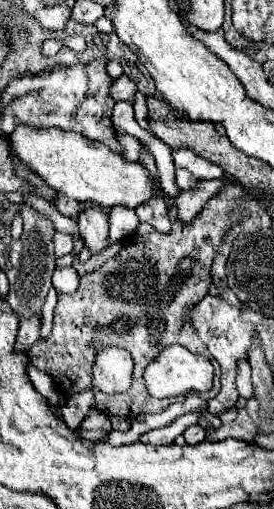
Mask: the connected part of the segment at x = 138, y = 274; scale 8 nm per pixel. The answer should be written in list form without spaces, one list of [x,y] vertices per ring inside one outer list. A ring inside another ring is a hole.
[[[231,181],[223,185],[221,193],[205,203],[191,225],[181,225],[177,221],[177,207],[171,207],[173,231],[169,235],[161,235],[147,223],[141,223],[139,231],[125,241],[125,247],[117,257],[109,259],[93,273],[87,273],[75,293],[59,295],[53,331],[45,341],[37,341],[31,347],[31,365],[51,375],[61,395],[71,397],[83,389],[93,389],[95,407],[107,415],[131,417],[141,413],[161,413],[176,402],[173,398],[168,402],[167,399],[149,397],[143,383],[143,371],[167,345],[181,343],[183,337],[179,337],[179,331],[187,323],[185,315],[207,295],[213,257],[231,223],[241,221],[237,207],[245,195],[241,183]],[[105,345],[123,347],[135,359],[133,385],[125,393],[107,395],[91,383],[95,353]]]

